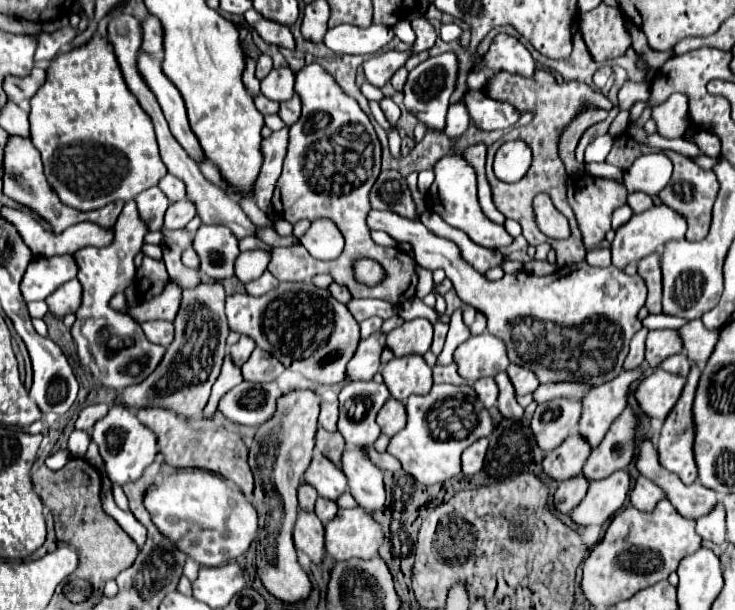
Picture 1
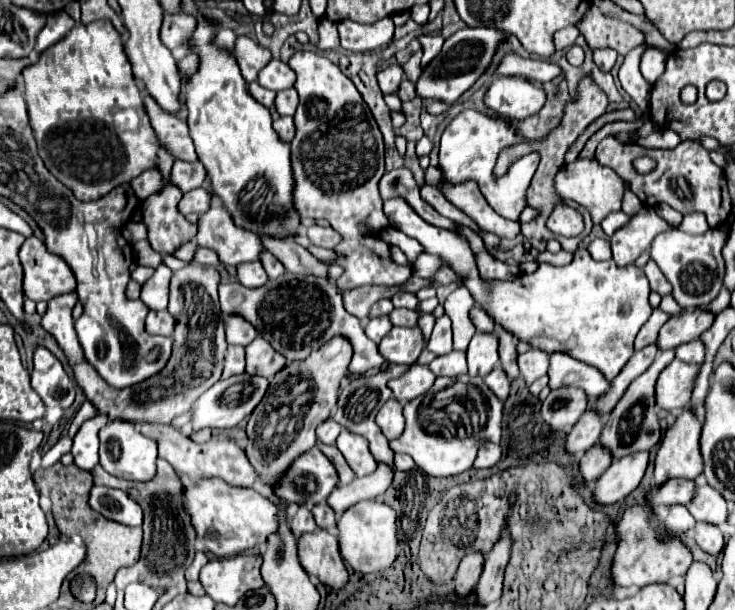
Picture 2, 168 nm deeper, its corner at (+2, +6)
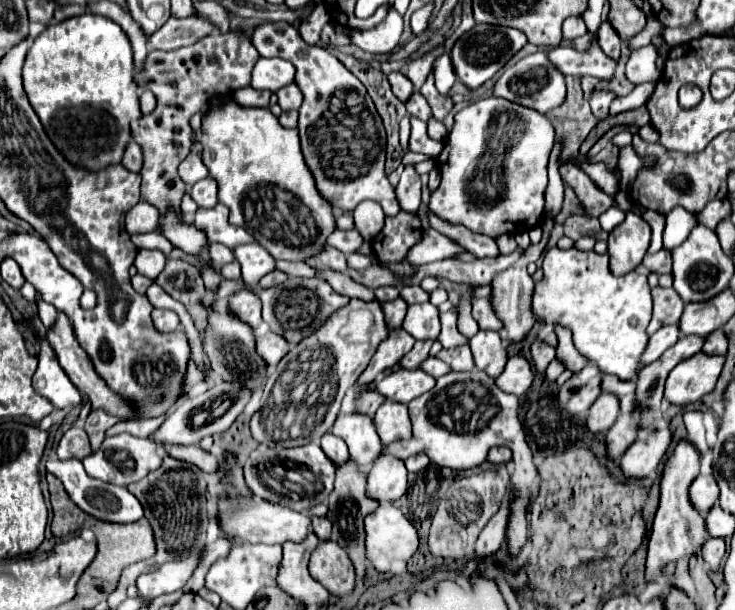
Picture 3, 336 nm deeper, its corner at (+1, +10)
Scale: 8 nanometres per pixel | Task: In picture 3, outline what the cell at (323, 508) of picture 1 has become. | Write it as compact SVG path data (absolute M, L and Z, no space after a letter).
M313 516L311 526L319 536L319 540L327 540L331 536L331 520L327 516Z

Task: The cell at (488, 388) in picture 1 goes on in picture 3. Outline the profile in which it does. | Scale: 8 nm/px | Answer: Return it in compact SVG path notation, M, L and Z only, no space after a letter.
M519 354L511 356L505 364L505 370L495 378L495 384L503 392L509 392L509 394L515 394L515 396L525 394L527 388L531 386L531 382L533 382L533 368Z

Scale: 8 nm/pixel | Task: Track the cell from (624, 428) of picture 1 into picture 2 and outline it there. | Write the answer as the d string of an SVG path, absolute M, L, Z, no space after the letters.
M674 350L660 352L658 358L654 360L654 364L628 386L624 396L618 400L618 404L610 412L610 420L606 422L606 426L602 430L600 442L612 452L614 458L634 454L634 452L640 452L640 450L650 450L652 446L658 444L658 440L660 440L660 422L658 422L658 416L654 412L654 408L656 408L654 386L656 386L656 380L660 376L662 368L666 368L666 364L670 364L672 360L674 360Z

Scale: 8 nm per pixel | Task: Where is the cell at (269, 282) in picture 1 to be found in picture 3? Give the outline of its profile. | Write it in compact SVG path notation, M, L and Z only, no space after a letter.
M257 242L235 248L235 258L241 264L241 276L243 276L245 284L249 284L249 286L259 284L259 280L275 268L273 256L265 248L261 248Z

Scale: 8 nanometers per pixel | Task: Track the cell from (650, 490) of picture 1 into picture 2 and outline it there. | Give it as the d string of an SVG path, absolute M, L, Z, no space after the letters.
M672 478L664 486L660 486L656 490L656 494L650 494L648 500L652 504L666 504L666 506L682 504L682 506L688 506L690 500L694 498L694 488L696 488L696 482L694 480Z

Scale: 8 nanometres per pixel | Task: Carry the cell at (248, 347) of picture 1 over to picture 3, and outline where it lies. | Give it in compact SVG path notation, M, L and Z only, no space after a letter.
M237 292L235 296L229 296L227 308L235 318L253 330L261 324L261 300L253 292Z

